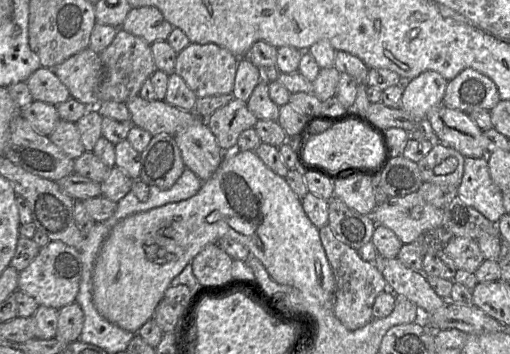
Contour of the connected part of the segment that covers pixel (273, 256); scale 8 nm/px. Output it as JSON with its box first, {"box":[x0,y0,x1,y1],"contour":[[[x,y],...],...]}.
{"box":[92,150,335,334],"contour":[[[234,150],[225,153],[213,175],[191,198],[130,215],[111,229],[96,254],[92,277],[92,298],[96,310],[110,323],[136,334],[145,322],[153,318],[171,281],[206,245],[214,244],[220,238],[230,238],[247,247],[278,284],[296,287],[308,292],[321,304],[331,305],[335,291],[334,275],[319,229],[306,215],[301,200],[285,178],[267,167],[255,151]]]}

